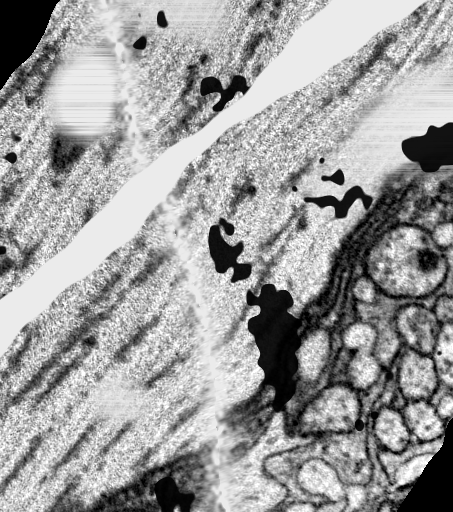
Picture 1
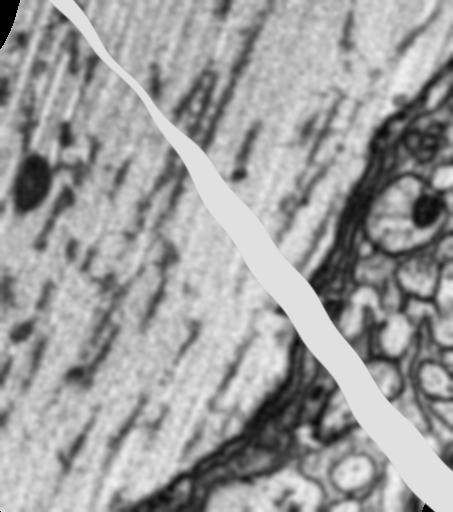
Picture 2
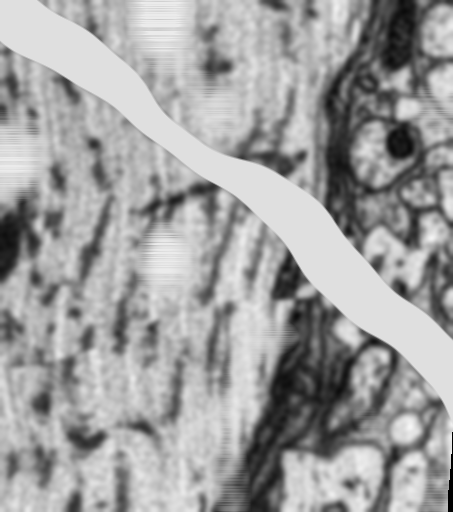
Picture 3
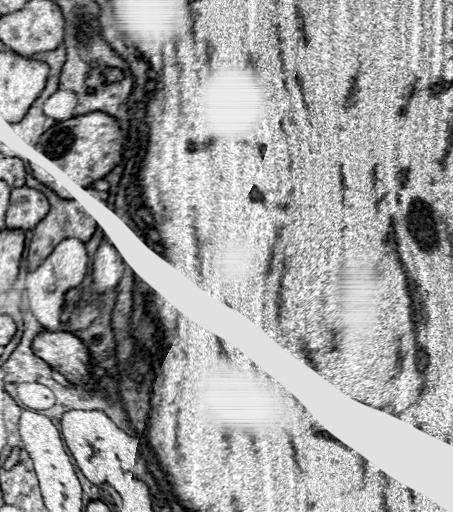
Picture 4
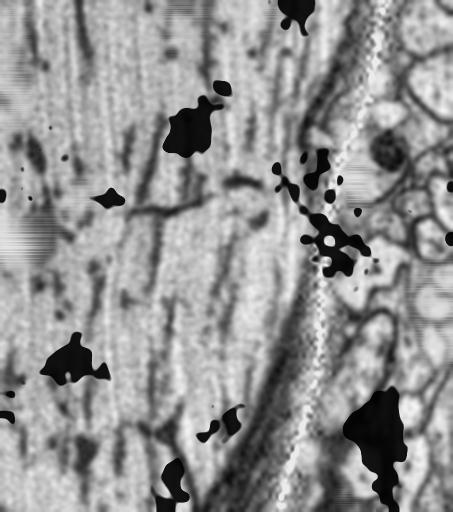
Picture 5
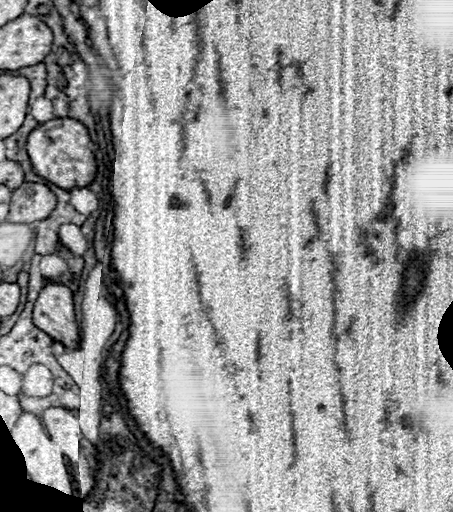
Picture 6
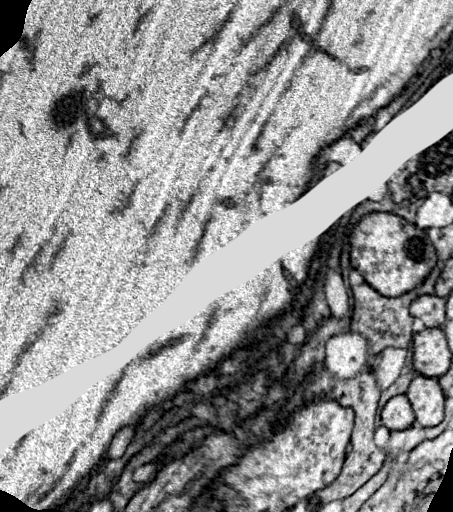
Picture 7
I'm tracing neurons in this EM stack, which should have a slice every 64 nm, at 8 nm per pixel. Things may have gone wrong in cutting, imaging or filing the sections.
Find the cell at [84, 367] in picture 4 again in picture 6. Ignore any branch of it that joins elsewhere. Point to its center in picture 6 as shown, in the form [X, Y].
[53, 312]

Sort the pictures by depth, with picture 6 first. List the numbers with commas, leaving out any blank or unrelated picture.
6, 1, 2, 4, 3, 5, 7

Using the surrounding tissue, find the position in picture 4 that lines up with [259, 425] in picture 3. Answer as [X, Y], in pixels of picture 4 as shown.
[178, 463]

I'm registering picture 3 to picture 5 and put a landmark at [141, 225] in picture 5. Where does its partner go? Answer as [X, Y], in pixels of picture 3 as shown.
[114, 228]

